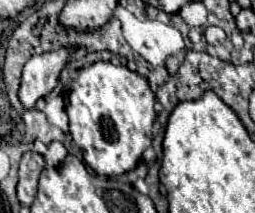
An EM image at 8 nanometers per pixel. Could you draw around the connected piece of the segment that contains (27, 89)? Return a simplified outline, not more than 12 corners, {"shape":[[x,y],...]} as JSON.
{"shape":[[74,46],[32,56],[22,70],[20,102],[48,96]]}

